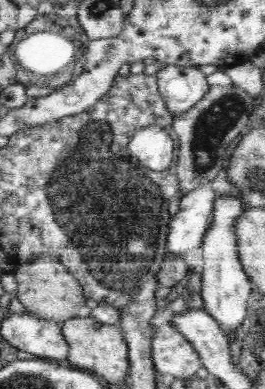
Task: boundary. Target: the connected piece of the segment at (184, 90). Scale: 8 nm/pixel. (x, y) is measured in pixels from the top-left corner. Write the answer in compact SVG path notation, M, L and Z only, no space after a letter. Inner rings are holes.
M162 65L155 75L165 108L173 117L191 110L210 92L206 75L198 67Z

